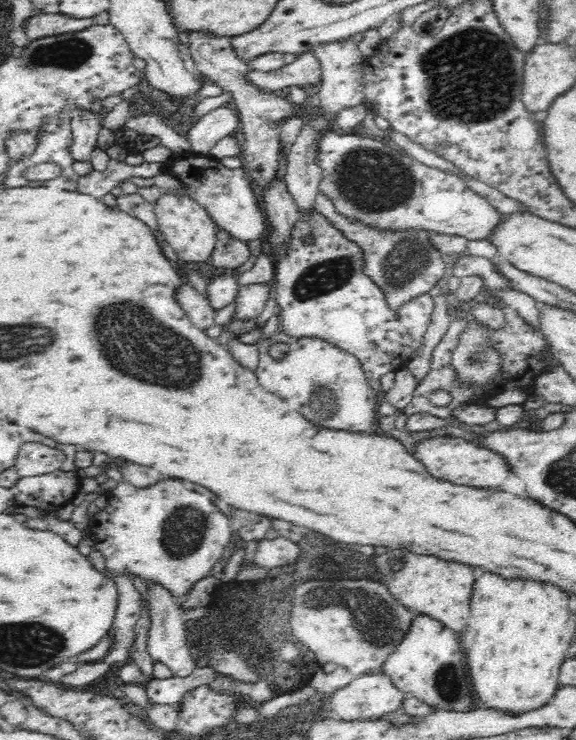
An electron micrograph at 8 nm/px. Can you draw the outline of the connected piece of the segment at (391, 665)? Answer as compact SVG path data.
M416 614L394 653L388 658L382 672L393 678L394 685L409 696L422 699L438 710L468 712L474 709L473 696L470 696L470 678L468 677L466 654L458 642L460 633L448 628L440 620Z

